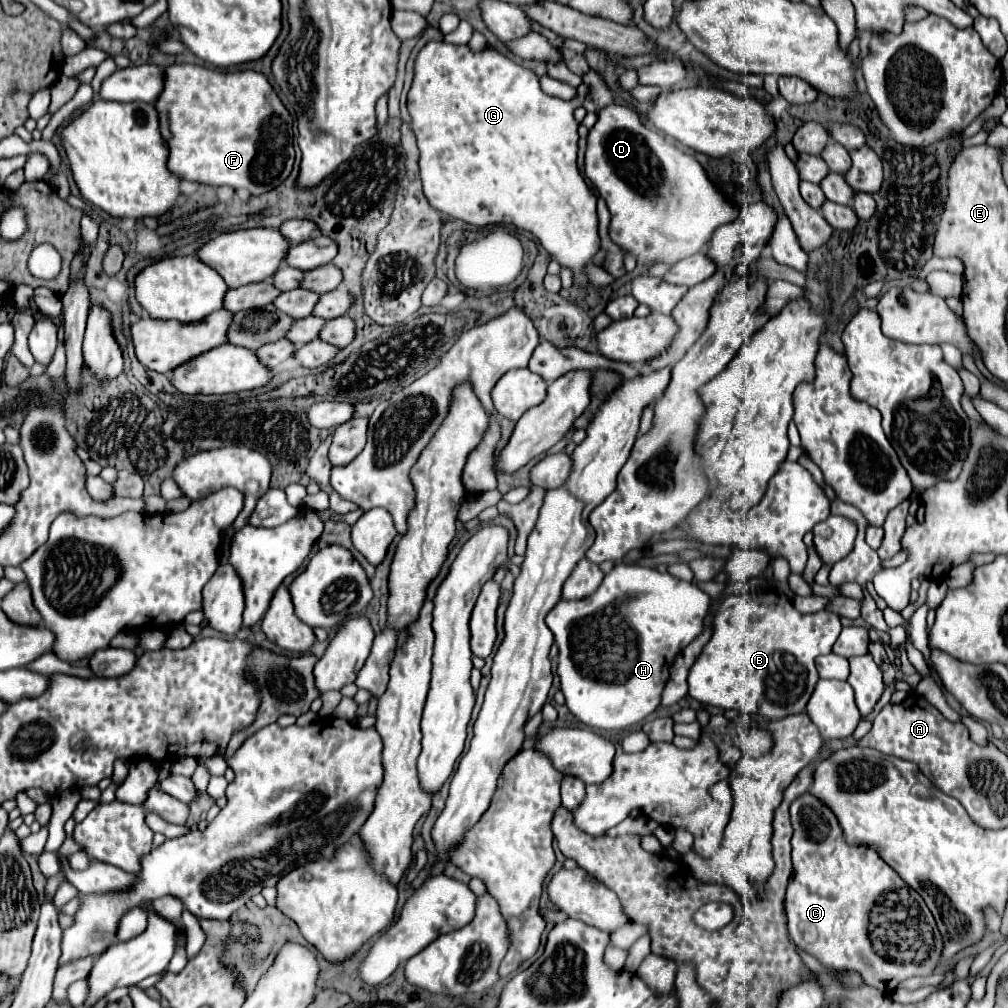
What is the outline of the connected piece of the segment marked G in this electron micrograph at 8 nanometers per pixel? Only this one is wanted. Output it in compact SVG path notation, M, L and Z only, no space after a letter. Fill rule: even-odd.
M427 41L425 47L421 47L421 51L415 57L415 75L413 75L413 85L409 89L407 95L407 109L411 115L411 129L417 135L417 145L421 151L421 159L419 159L419 167L421 167L421 179L423 179L423 193L427 195L429 203L455 219L461 219L469 225L475 227L485 227L485 225L497 225L497 223L511 223L519 229L531 231L535 237L539 237L541 245L551 253L551 257L565 269L569 269L573 273L573 283L577 287L589 287L589 281L585 277L585 267L589 267L593 263L593 255L597 255L597 251L601 249L601 237L599 237L599 217L597 217L597 197L587 189L583 177L579 175L579 167L577 167L577 151L579 151L579 121L575 119L573 111L575 111L577 103L575 101L563 101L559 97L551 97L547 95L541 85L539 85L539 77L511 61L509 57L505 57L503 53L499 53L497 49L493 49L491 45L487 45L481 51L471 51L469 45L451 45L445 41Z

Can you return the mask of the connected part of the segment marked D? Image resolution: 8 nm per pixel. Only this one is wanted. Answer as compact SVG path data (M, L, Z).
M611 103L599 111L599 119L587 137L585 173L597 185L597 191L611 211L611 239L619 247L631 251L639 265L651 261L677 263L679 259L693 255L705 241L711 239L719 225L725 225L739 215L739 209L723 199L723 195L707 179L703 167L691 155L669 143L663 133L649 129L639 113L625 105Z

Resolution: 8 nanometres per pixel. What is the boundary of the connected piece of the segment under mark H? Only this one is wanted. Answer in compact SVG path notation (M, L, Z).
M617 563L599 585L593 597L581 601L561 599L547 615L547 627L555 635L559 645L559 677L561 691L567 699L569 711L585 725L605 731L623 731L651 715L659 703L665 683L669 681L669 669L683 647L687 647L703 631L703 619L709 609L709 595L703 593L697 583L689 583L659 573L651 567Z

